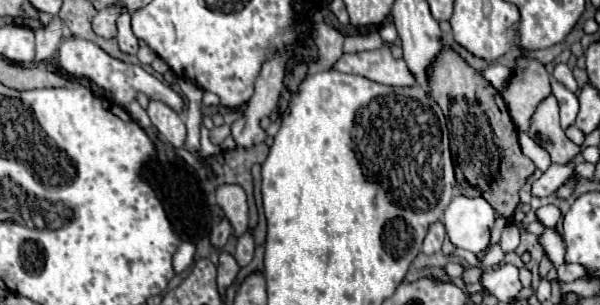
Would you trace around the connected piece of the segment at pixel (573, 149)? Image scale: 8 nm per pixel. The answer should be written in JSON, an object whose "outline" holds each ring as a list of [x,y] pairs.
{"outline":[[[553,93],[537,105],[527,135],[535,135],[535,141],[551,155],[553,163],[567,163],[583,151],[583,147],[577,147],[565,137],[565,131],[559,125],[559,107]]]}

